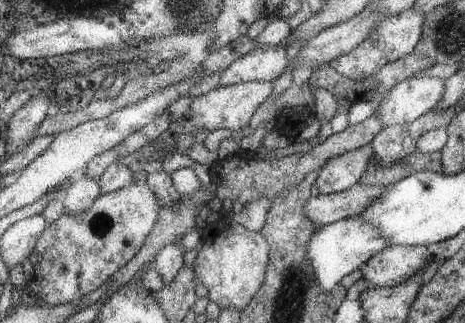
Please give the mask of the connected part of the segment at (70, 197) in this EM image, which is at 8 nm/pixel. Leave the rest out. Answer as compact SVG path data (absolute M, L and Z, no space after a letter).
M78 175L72 180L71 186L62 192L65 214L80 216L94 204L101 193L97 180Z

